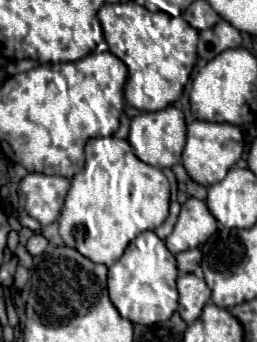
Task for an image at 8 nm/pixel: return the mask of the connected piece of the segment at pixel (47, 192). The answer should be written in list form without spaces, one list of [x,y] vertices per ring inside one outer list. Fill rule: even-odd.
[[[28,172],[18,184],[20,204],[34,220],[46,226],[58,218],[68,184],[70,180],[64,176]]]

